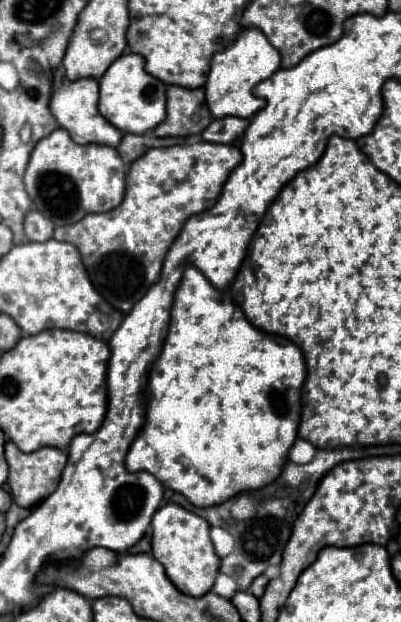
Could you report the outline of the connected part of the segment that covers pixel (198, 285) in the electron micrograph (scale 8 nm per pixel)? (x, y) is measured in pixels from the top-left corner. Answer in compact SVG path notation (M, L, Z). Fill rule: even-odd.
M188 266L182 282L176 290L174 296L174 306L172 306L172 318L170 318L170 332L166 336L162 354L158 356L158 360L154 362L150 376L148 376L148 408L146 408L146 424L144 428L138 432L136 440L130 446L130 452L126 456L126 468L128 472L138 472L138 470L146 470L150 474L154 474L164 486L172 488L174 492L180 492L188 498L190 504L194 504L196 508L208 508L208 506L218 506L224 504L226 500L234 498L240 492L246 490L258 490L268 486L270 482L274 482L274 478L278 478L278 474L282 474L282 466L288 462L288 452L294 446L296 438L298 438L298 422L300 422L300 390L302 384L306 380L306 362L302 358L302 350L298 350L298 346L294 346L294 342L290 342L284 336L274 336L274 334L266 334L262 330L258 330L256 326L252 326L246 316L242 314L242 310L230 300L228 292L222 292L218 288L214 288L208 278L196 270L194 266Z

